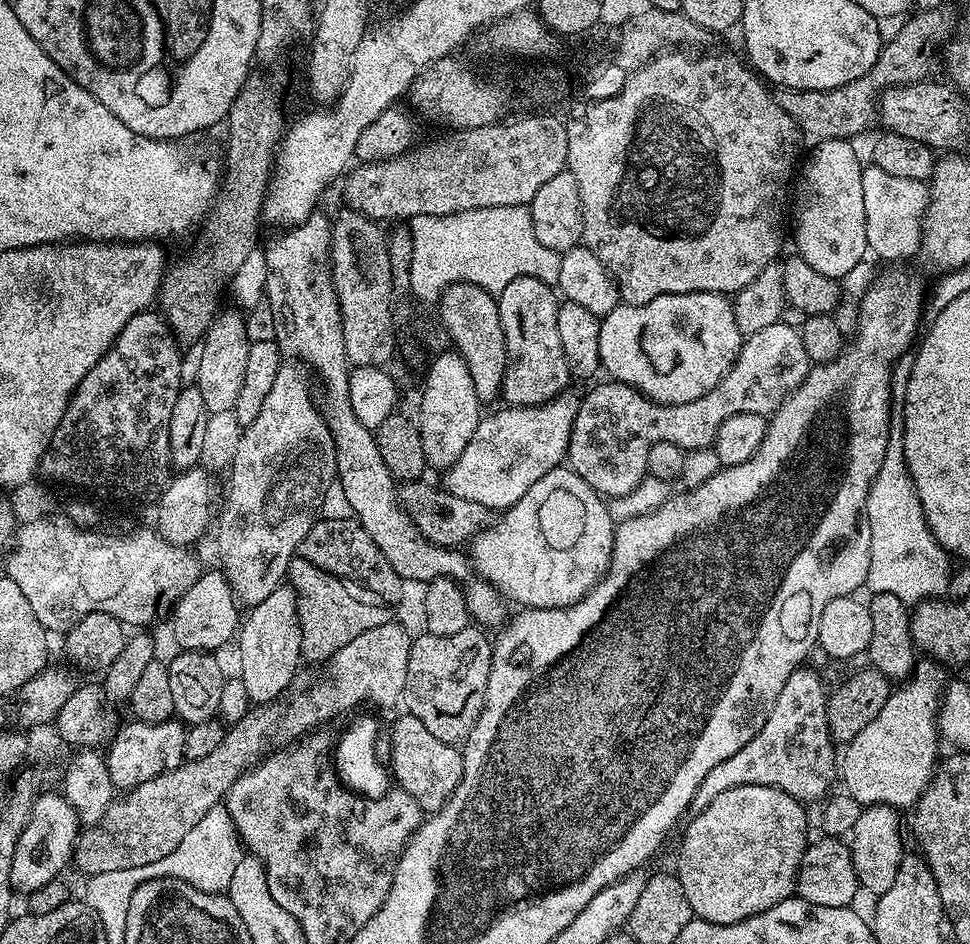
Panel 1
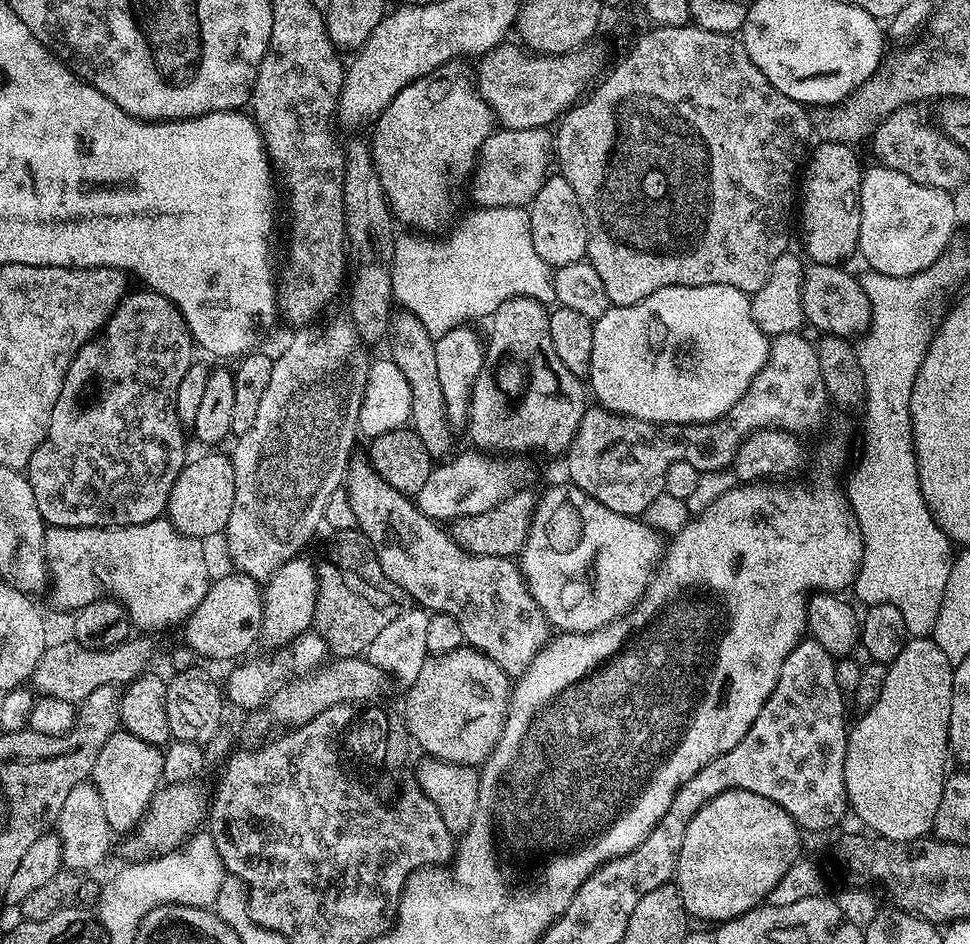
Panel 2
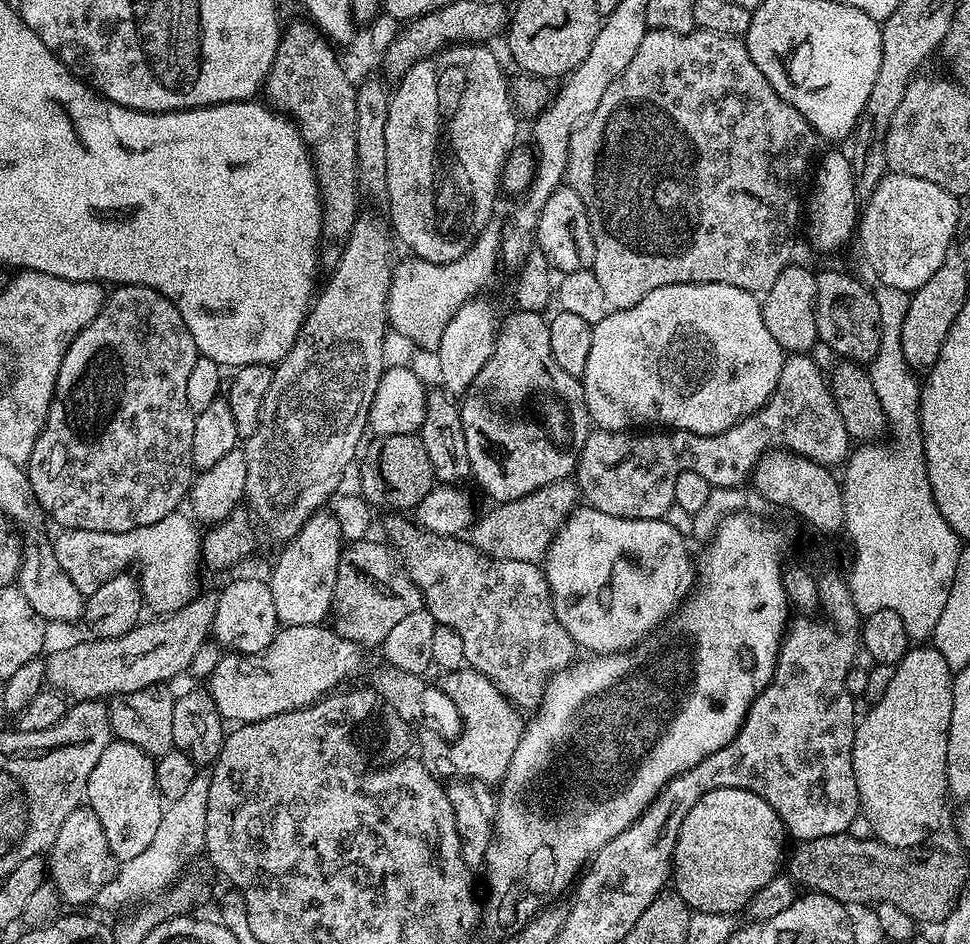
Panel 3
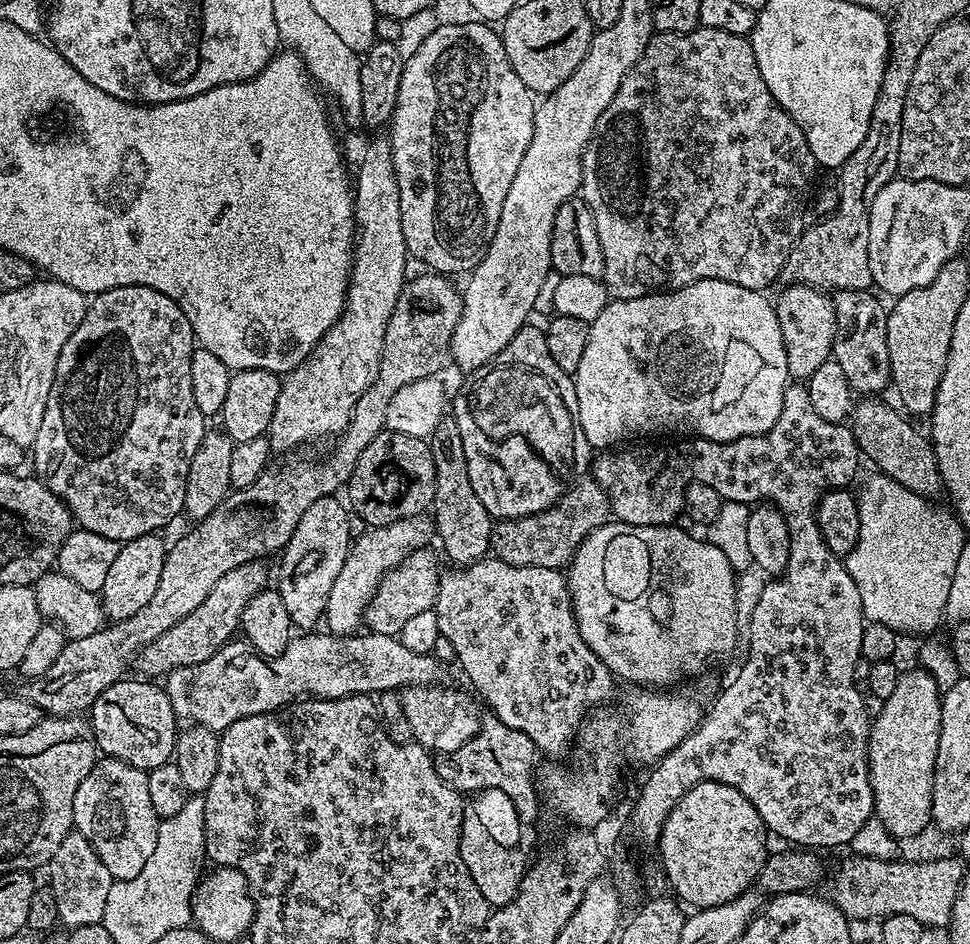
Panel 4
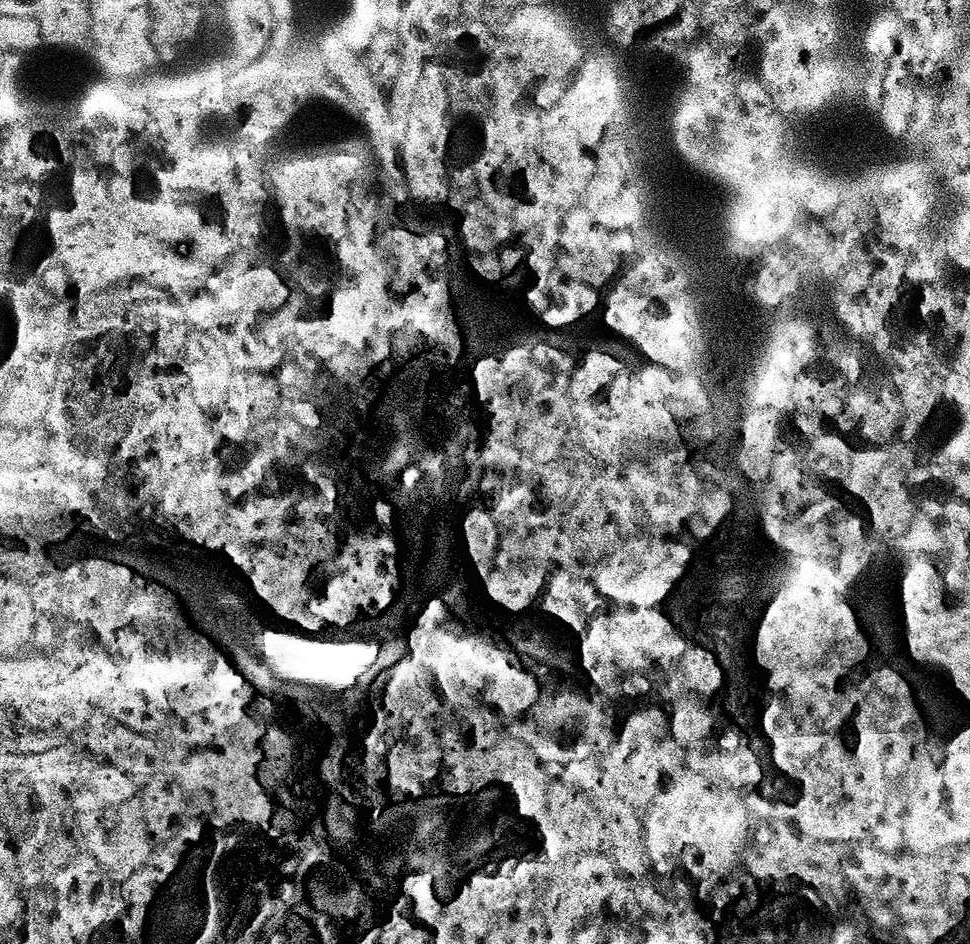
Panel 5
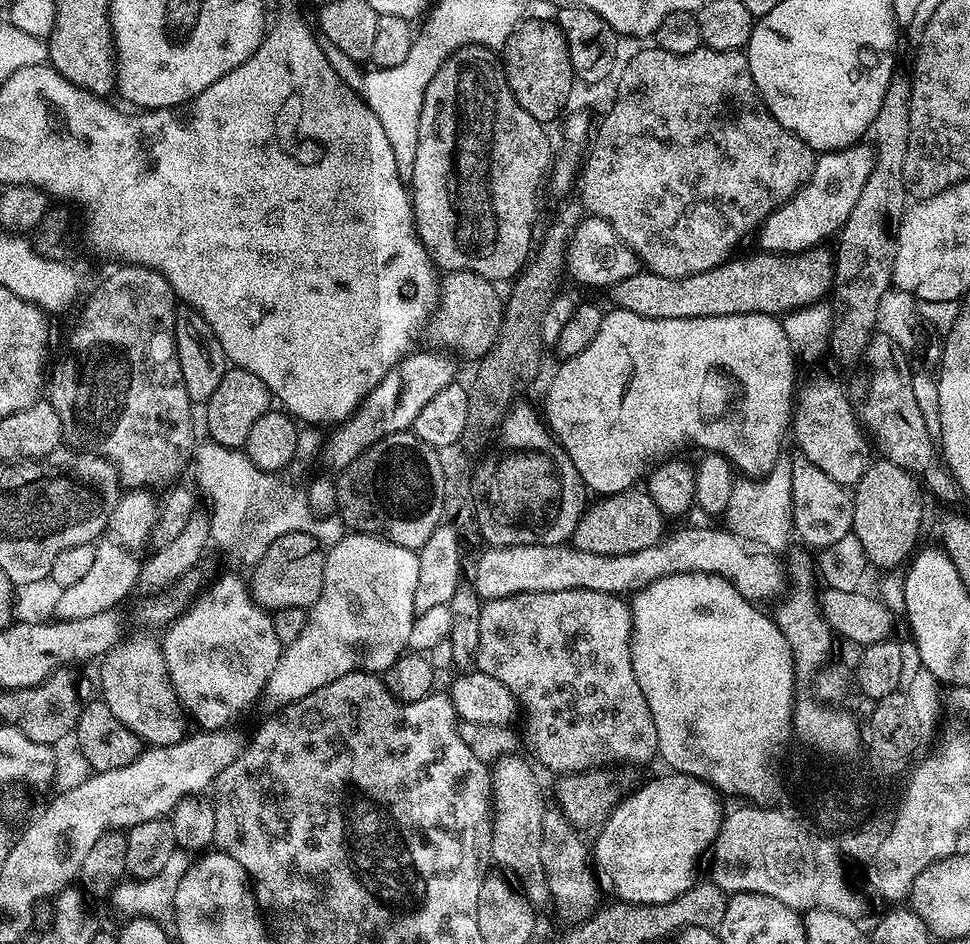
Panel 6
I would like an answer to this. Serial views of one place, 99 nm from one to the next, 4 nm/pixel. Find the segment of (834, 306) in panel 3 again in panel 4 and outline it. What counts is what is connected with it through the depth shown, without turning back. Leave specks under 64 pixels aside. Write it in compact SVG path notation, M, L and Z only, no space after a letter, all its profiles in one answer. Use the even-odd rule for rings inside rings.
M842 290L835 293L834 303L836 306L836 337L832 343L832 356L838 362L840 374L845 385L848 384L856 394L880 394L884 387L888 388L891 376L890 350L886 346L886 322L888 314L885 305L880 305L872 297L871 291L865 290Z

